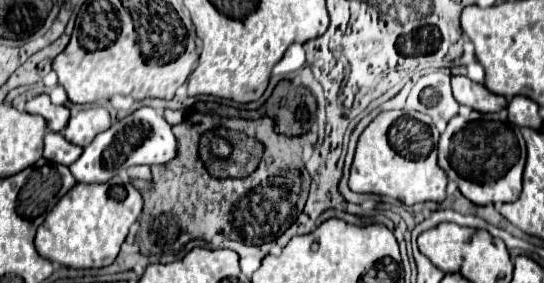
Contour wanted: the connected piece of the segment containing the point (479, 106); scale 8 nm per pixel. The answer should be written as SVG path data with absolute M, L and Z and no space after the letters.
M452 77L452 93L460 105L480 113L496 113L508 105L506 97L490 93L484 85L474 83L468 77Z

